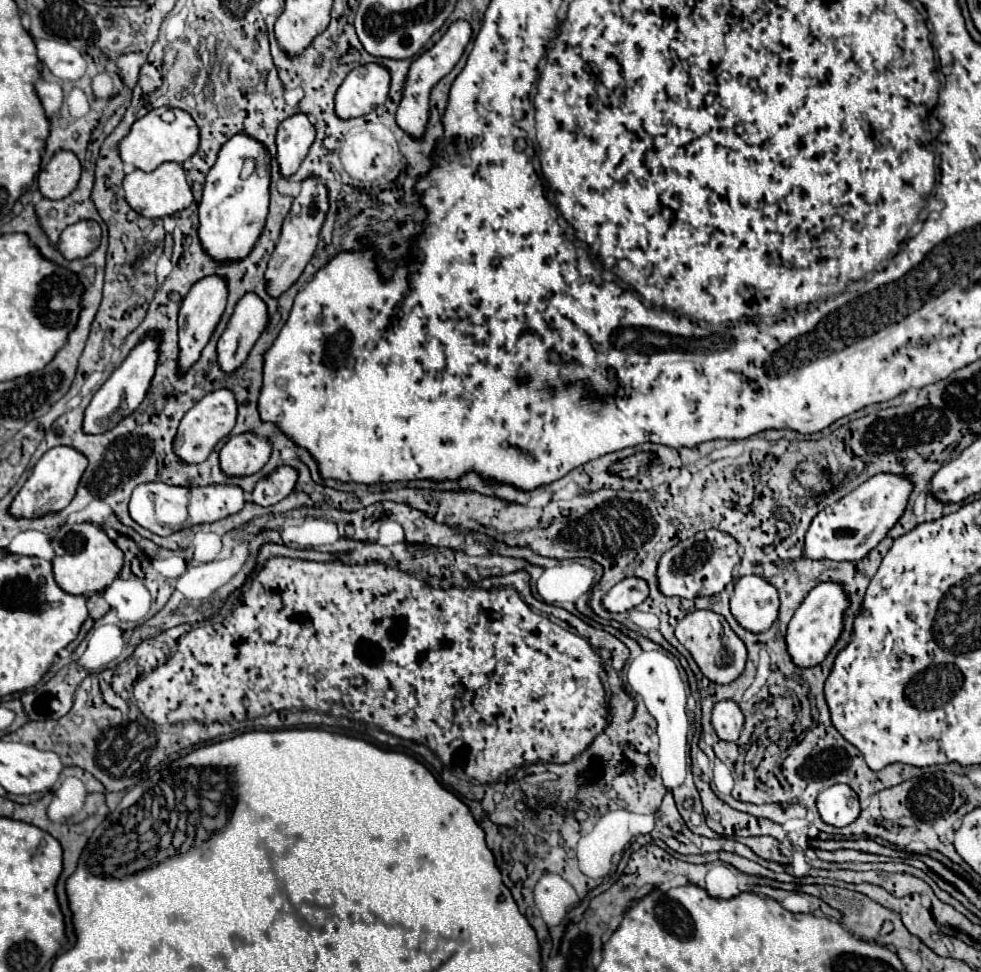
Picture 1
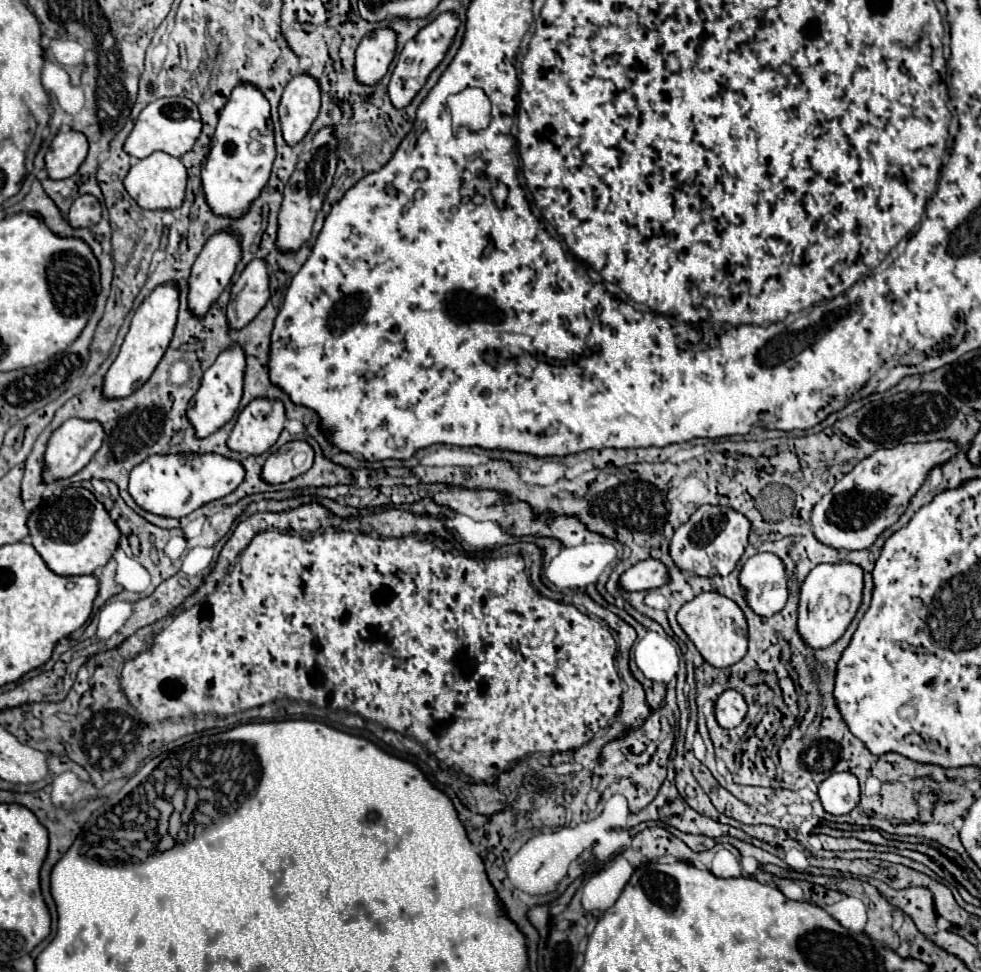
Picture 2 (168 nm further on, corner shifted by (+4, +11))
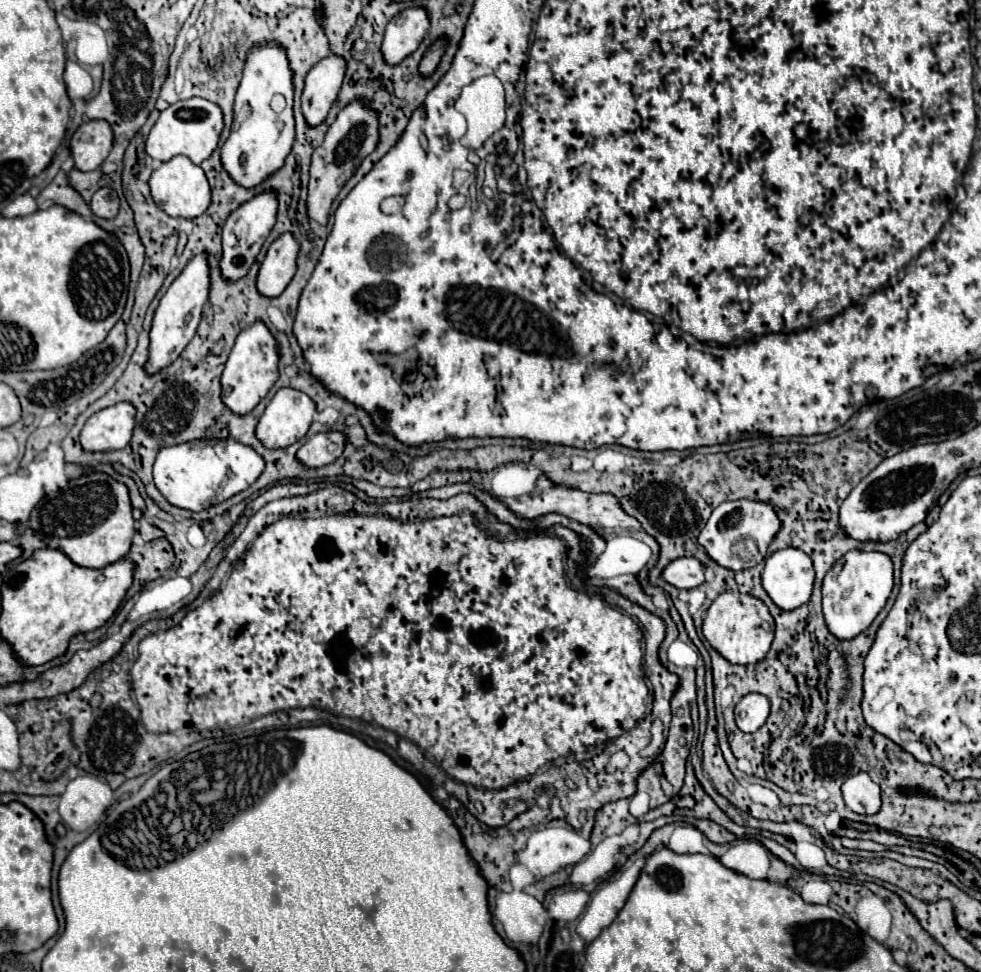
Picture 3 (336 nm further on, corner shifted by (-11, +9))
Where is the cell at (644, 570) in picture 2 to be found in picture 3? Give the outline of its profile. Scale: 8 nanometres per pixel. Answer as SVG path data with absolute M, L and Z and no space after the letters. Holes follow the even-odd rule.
M678 558L664 568L662 578L676 588L690 590L690 588L700 586L706 580L704 578L704 564L696 558Z

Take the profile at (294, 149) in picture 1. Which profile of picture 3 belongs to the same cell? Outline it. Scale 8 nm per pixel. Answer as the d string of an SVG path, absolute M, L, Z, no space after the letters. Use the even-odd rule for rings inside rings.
M330 54L322 58L306 76L302 92L302 112L310 126L318 126L332 108L336 94L340 92L346 72L344 58Z

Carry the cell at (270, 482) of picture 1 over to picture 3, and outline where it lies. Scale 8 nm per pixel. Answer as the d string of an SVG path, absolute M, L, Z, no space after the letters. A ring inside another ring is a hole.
M328 430L328 432L320 432L314 434L300 450L298 450L298 460L306 466L318 468L318 466L326 466L330 462L334 462L346 446L346 436L342 432L336 430Z

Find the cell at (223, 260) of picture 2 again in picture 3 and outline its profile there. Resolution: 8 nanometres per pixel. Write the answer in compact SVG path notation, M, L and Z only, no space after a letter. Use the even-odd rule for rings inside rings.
M264 190L258 196L252 196L248 202L240 204L224 222L222 232L222 248L224 256L220 260L222 274L226 278L242 278L250 266L256 260L256 254L260 252L264 240L268 238L274 222L276 222L276 210L278 210L278 194L276 190Z

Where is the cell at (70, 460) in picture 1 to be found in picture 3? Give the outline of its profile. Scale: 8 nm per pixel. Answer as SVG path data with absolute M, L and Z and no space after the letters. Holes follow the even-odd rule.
M118 402L88 418L80 444L88 452L126 448L134 430L136 408L130 402Z

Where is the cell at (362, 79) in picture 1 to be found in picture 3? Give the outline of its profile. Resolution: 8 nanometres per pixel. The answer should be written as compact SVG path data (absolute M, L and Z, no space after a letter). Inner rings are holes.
M406 8L396 14L386 28L382 54L388 64L398 64L410 56L424 36L428 34L428 12L426 8Z

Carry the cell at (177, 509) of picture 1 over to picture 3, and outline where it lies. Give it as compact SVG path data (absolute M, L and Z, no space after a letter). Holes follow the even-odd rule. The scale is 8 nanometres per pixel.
M234 438L224 440L192 440L162 448L154 462L154 482L166 500L178 508L200 512L220 504L226 498L246 490L264 470L264 458Z

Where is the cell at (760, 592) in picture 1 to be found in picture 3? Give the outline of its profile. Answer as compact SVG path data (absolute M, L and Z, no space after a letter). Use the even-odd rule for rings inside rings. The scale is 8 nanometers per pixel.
M798 548L776 550L766 558L762 586L782 610L794 610L810 600L814 566L808 554Z

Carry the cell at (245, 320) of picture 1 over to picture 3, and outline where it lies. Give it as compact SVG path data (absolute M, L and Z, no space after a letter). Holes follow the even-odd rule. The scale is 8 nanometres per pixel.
M280 234L266 252L258 272L258 290L264 296L280 296L296 272L300 244L292 234Z

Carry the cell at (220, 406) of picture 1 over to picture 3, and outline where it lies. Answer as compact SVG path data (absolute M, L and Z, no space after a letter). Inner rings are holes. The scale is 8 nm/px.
M256 320L252 326L244 328L236 338L236 344L228 356L228 362L222 374L224 404L236 414L248 414L278 380L278 362L280 362L278 342L274 334L268 330L268 326L262 320Z

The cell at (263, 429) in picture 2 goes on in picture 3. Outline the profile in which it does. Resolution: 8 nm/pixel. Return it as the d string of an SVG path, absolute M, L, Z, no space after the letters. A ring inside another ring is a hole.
M282 388L266 406L256 436L268 448L284 448L306 436L316 416L314 400L294 388Z

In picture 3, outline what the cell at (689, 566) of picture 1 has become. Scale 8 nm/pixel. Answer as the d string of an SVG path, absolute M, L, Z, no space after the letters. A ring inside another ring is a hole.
M756 500L722 502L712 512L698 540L706 548L710 558L716 560L720 566L730 570L744 570L744 568L754 568L758 562L764 560L766 550L774 540L774 536L778 534L780 526L782 522L776 516L774 504L770 502L756 502Z

